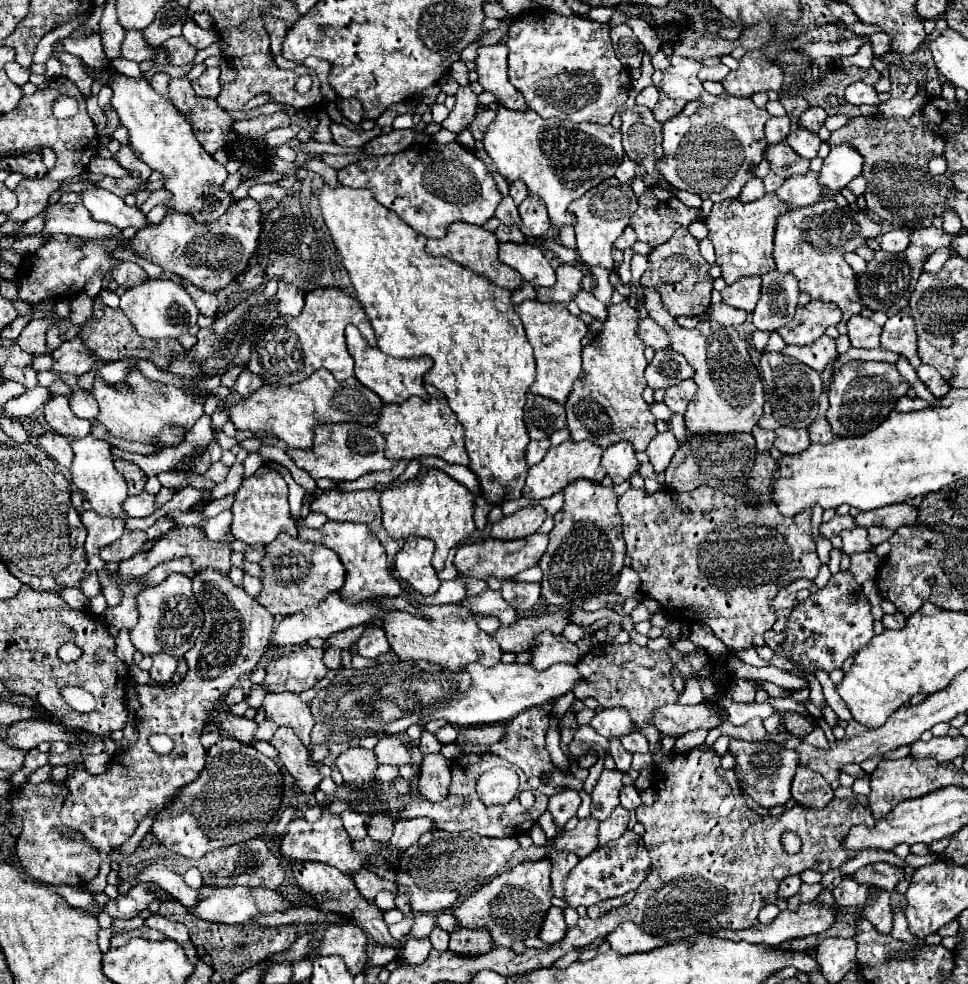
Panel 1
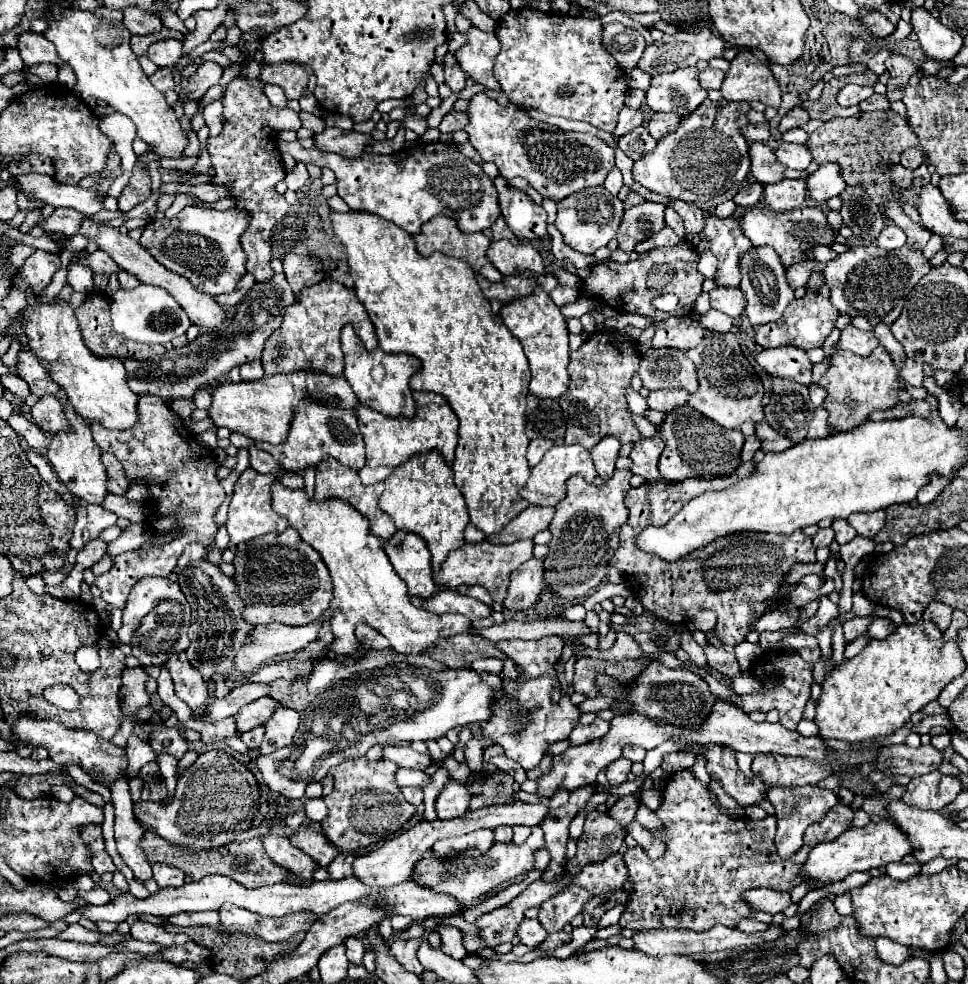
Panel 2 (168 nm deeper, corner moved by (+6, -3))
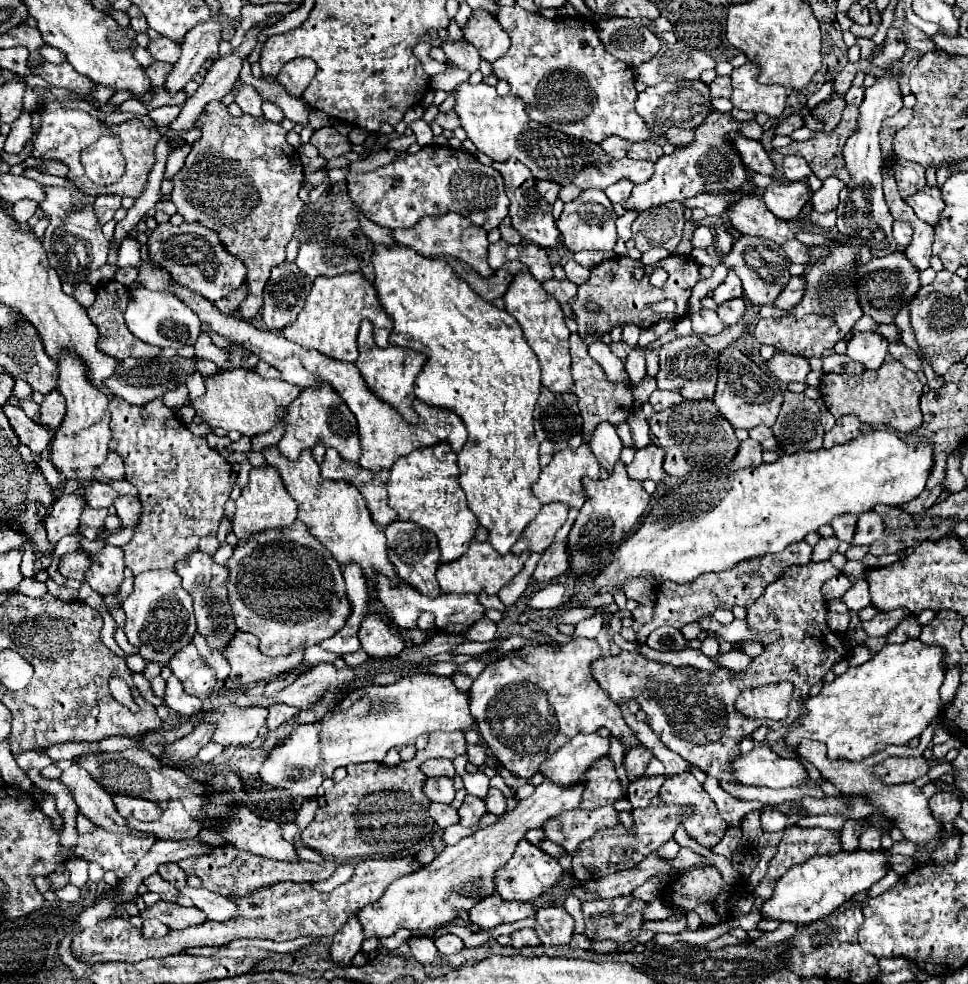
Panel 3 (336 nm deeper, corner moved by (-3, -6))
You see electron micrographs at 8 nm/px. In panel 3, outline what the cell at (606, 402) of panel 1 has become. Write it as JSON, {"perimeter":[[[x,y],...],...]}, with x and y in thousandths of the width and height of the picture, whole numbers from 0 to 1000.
{"perimeter":[[[596,337],[590,339],[588,343],[588,358],[590,358],[590,382],[594,388],[594,400],[598,402],[598,417],[600,417],[600,425],[602,425],[602,443],[604,447],[608,447],[611,439],[615,437],[615,433],[623,427],[631,429],[633,433],[637,433],[639,429],[648,427],[654,411],[654,400],[652,400],[652,392],[650,390],[637,390],[637,388],[627,388],[623,382],[621,372],[608,362],[606,358],[606,350],[598,343]]]}

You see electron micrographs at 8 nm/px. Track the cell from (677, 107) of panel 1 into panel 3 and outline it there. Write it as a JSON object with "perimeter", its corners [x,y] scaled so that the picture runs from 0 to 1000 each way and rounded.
{"perimeter":[[[695,128],[695,130],[689,132],[687,138],[689,138],[691,146],[695,146],[697,150],[708,150],[708,148],[712,148],[712,146],[716,144],[718,134],[716,134],[716,132],[708,132],[708,130],[699,130],[699,128]]]}

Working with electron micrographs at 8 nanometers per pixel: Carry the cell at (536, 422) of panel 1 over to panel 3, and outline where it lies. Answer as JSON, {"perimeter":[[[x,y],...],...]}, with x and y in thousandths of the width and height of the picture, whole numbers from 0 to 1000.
{"perimeter":[[[559,394],[559,402],[553,413],[553,441],[555,447],[588,447],[598,441],[602,427],[596,415],[596,402],[592,398],[573,400]]]}

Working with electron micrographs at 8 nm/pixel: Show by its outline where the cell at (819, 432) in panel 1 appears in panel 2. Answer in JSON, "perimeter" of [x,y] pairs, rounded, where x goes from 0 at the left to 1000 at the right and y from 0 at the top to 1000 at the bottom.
{"perimeter":[[[845,414],[841,420],[841,426],[837,430],[837,438],[835,438],[835,446],[847,446],[847,444],[855,444],[857,436],[855,436],[855,418],[851,414]]]}

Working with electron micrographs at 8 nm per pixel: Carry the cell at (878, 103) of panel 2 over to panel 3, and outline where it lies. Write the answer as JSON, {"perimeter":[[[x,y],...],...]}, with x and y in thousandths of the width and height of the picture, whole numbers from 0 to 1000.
{"perimeter":[[[931,61],[920,63],[918,67],[914,67],[912,71],[916,71],[916,77],[908,77],[906,83],[894,91],[894,100],[887,108],[887,124],[885,124],[885,132],[881,134],[881,138],[875,142],[873,150],[871,150],[871,161],[873,161],[873,169],[877,173],[879,185],[869,193],[869,205],[865,209],[865,234],[867,238],[871,238],[871,242],[875,244],[885,244],[889,246],[894,252],[898,252],[898,256],[904,262],[912,262],[918,260],[923,256],[929,254],[923,238],[920,238],[920,230],[923,230],[923,220],[918,217],[918,211],[914,207],[912,201],[912,193],[910,193],[910,173],[912,173],[912,159],[910,159],[910,148],[908,148],[908,130],[910,124],[918,118],[925,118],[931,110],[933,110],[933,96],[929,91],[929,75],[933,71]]]}

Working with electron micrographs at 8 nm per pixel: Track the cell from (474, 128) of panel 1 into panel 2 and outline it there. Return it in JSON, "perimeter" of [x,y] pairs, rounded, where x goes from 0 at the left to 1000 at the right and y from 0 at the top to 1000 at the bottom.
{"perimeter":[[[465,113],[459,121],[457,121],[457,125],[455,125],[455,133],[457,135],[471,135],[471,133],[475,133],[475,131],[479,131],[483,127],[483,117],[479,115],[479,113]]]}

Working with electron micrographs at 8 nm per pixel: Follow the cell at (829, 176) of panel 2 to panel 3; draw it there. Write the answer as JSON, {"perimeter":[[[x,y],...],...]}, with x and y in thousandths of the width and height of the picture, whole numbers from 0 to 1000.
{"perimeter":[[[865,181],[850,183],[850,189],[838,199],[838,209],[844,215],[858,215],[867,207],[867,195],[873,191],[873,187]]]}

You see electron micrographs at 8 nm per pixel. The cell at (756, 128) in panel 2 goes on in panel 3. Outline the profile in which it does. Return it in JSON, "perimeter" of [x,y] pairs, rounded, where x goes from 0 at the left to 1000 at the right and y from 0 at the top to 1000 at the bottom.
{"perimeter":[[[774,122],[774,124],[765,124],[765,132],[763,132],[770,140],[778,140],[778,142],[784,142],[788,138],[788,130],[780,124],[780,122]]]}

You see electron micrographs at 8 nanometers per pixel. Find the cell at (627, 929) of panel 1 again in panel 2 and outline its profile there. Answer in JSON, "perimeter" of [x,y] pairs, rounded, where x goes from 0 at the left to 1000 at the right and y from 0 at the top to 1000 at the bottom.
{"perimeter":[[[738,940],[733,946],[721,948],[713,944],[665,944],[657,946],[653,956],[655,964],[667,968],[669,973],[686,973],[686,971],[713,971],[713,968],[736,968],[736,966],[748,966],[748,964],[758,964],[758,962],[781,962],[800,954],[806,954],[810,950],[808,940],[795,940],[787,948],[767,948],[762,944],[752,944],[748,940]]]}

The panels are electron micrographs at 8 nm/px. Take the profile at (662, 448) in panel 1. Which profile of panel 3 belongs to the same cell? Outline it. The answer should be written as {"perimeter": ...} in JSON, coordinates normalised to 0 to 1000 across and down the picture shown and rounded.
{"perimeter":[[[666,453],[656,459],[654,470],[648,474],[648,482],[654,488],[675,488],[675,490],[685,490],[687,488],[687,478],[685,478],[685,463],[681,453]]]}

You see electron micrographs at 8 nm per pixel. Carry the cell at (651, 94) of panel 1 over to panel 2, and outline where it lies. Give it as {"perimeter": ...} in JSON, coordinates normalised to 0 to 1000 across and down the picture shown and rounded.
{"perimeter":[[[645,109],[645,113],[640,113],[640,123],[634,131],[634,137],[645,137],[663,125],[665,125],[665,113],[663,111]]]}

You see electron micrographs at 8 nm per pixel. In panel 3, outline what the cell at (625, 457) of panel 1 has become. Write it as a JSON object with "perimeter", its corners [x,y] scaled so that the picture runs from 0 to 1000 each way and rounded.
{"perimeter":[[[621,429],[621,431],[615,435],[615,439],[613,439],[611,447],[608,447],[608,455],[611,455],[611,459],[617,463],[619,472],[621,472],[627,480],[631,480],[633,474],[635,474],[635,470],[639,467],[644,449],[639,447],[639,443],[637,443],[637,439],[635,439],[635,433],[631,433],[629,429]]]}

